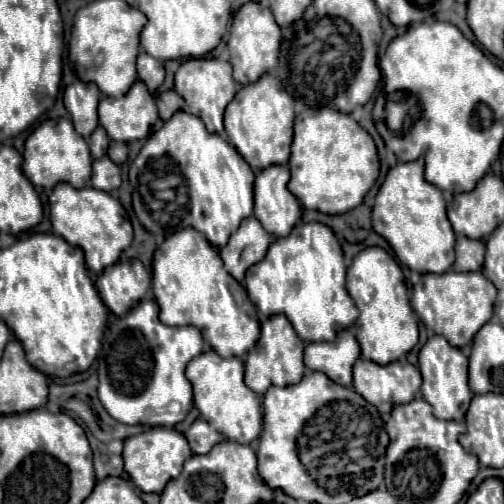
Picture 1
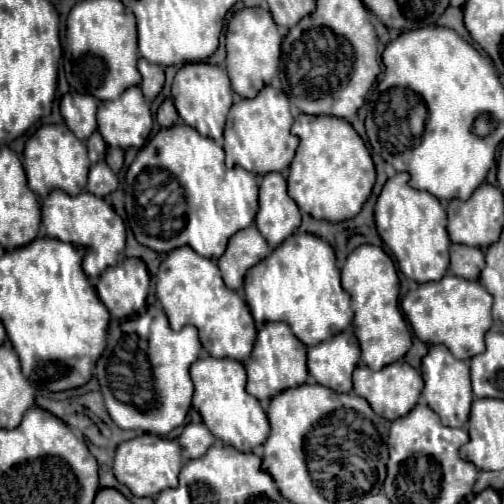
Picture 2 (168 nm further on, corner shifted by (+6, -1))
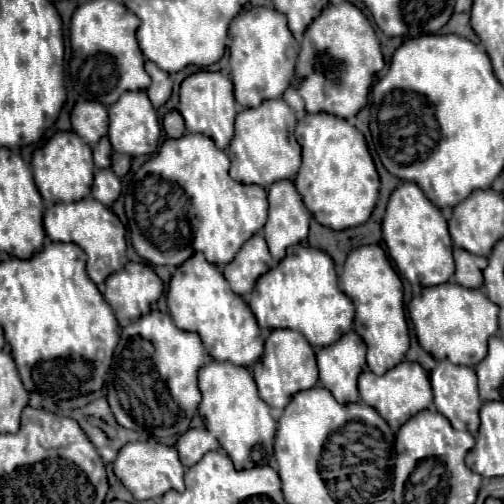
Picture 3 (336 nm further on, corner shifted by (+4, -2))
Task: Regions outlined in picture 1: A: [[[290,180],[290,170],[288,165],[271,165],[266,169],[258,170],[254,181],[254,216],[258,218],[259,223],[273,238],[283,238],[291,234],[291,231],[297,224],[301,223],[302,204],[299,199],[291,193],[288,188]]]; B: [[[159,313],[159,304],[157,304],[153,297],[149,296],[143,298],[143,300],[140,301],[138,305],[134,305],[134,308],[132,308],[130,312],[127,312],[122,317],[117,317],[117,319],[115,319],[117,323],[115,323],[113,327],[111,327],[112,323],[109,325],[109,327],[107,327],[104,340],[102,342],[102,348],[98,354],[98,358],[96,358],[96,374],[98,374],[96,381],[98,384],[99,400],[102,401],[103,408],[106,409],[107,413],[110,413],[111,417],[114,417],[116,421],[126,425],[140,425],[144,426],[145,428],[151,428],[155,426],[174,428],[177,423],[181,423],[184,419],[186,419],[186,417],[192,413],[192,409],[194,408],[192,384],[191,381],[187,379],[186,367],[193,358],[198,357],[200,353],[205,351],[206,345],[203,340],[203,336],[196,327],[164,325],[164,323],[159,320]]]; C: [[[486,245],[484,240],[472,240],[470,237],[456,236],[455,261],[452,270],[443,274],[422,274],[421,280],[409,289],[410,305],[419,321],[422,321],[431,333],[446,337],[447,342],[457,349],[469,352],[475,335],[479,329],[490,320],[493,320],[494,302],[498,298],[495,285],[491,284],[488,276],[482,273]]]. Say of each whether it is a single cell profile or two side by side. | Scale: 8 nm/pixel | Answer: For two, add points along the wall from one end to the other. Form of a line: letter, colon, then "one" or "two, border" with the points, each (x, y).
A: one
B: one
C: two, border (452, 270), (467, 271), (481, 271)

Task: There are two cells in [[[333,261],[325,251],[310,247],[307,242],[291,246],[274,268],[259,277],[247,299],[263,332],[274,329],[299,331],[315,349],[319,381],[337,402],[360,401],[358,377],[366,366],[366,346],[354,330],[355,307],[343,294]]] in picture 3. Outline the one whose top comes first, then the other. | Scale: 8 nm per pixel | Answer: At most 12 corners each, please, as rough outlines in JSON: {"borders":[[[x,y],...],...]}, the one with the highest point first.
{"borders":[[[301,242],[247,299],[314,349],[354,330],[331,257]],[[355,330],[315,349],[321,386],[359,402],[366,346]]]}

